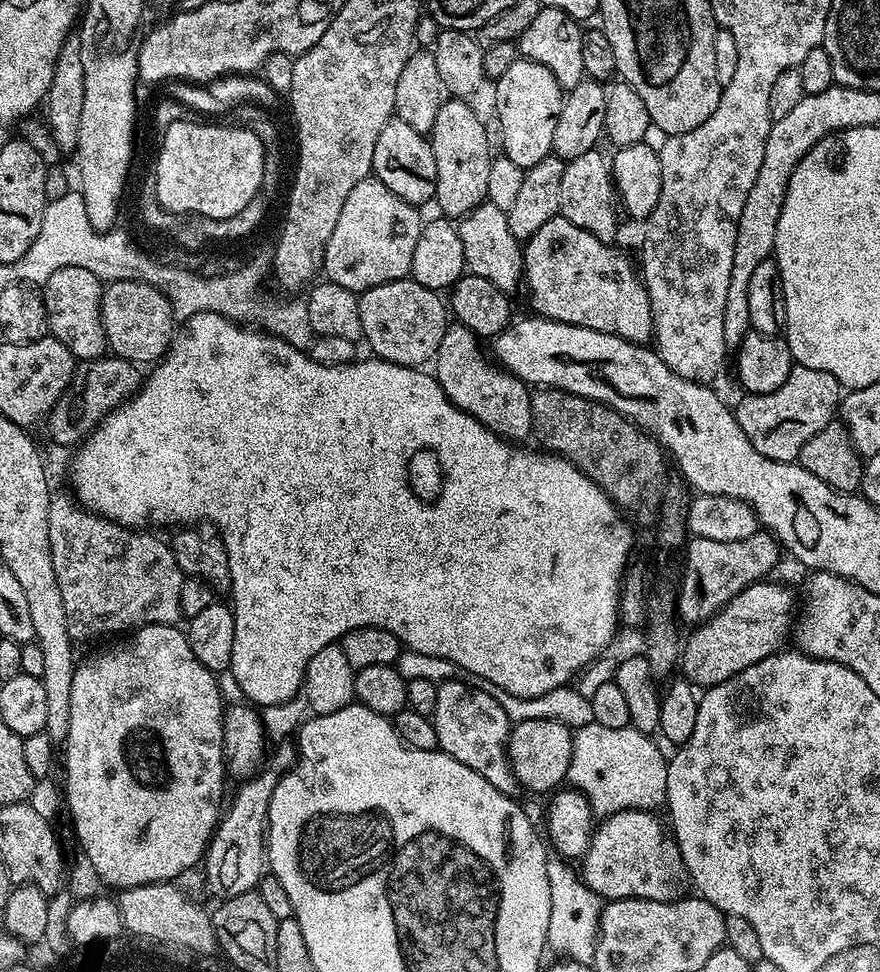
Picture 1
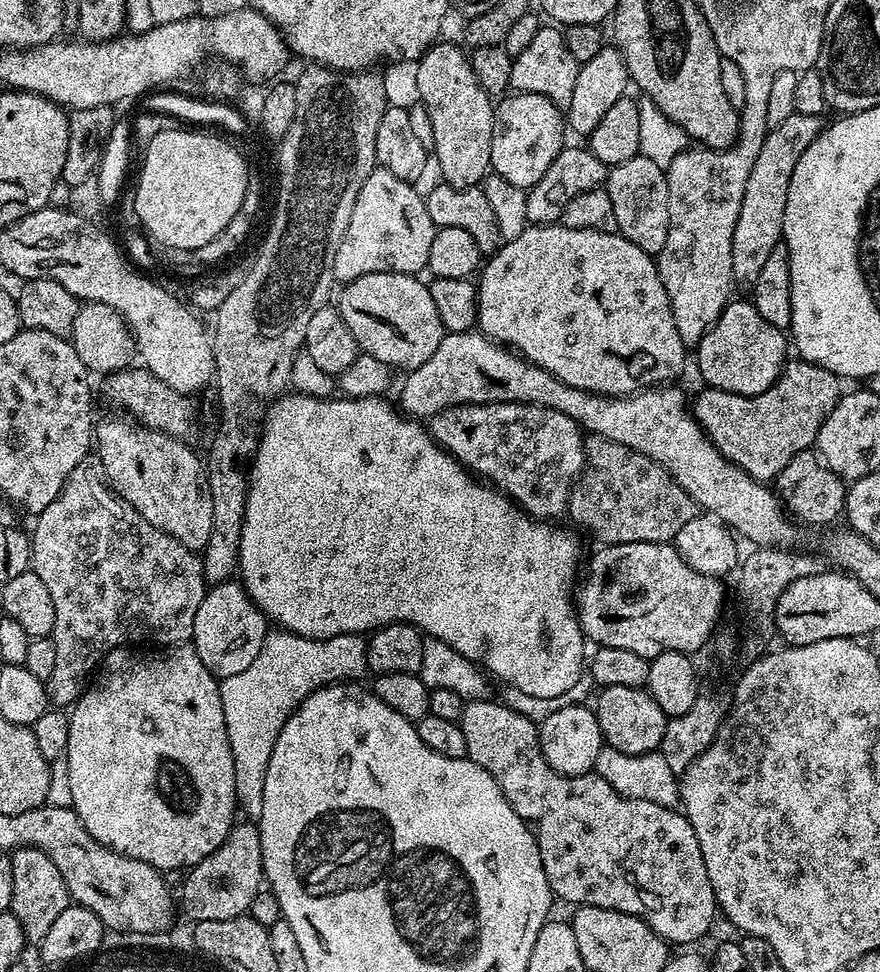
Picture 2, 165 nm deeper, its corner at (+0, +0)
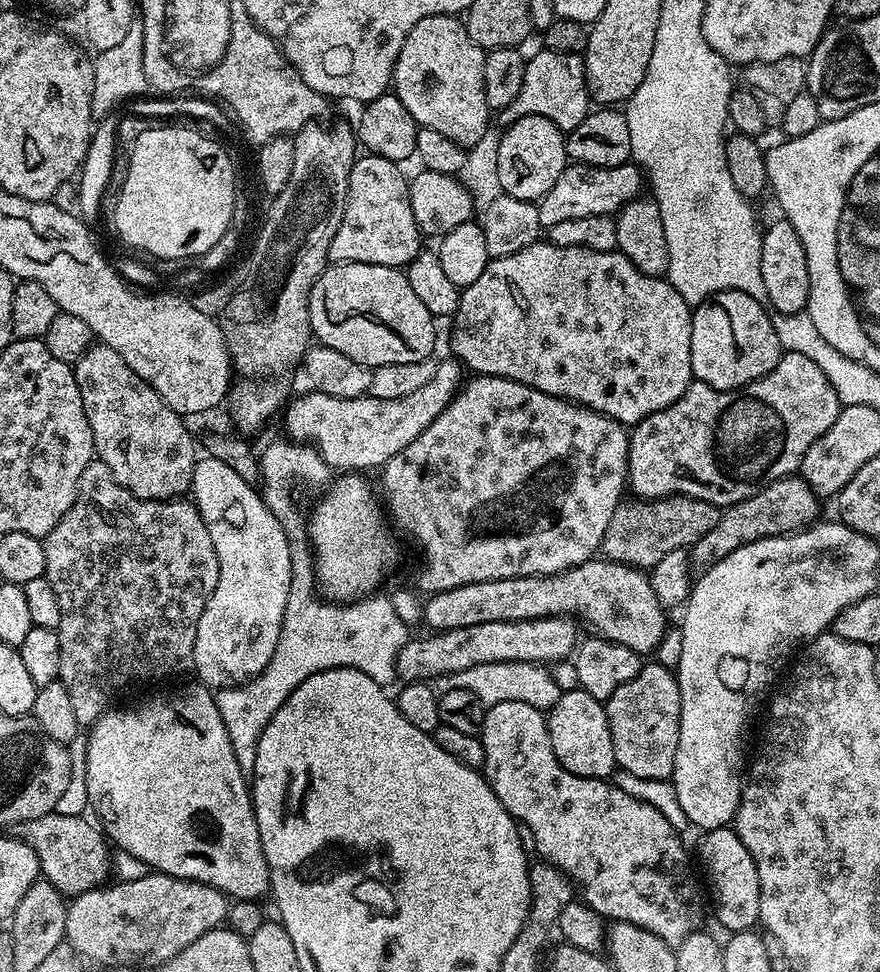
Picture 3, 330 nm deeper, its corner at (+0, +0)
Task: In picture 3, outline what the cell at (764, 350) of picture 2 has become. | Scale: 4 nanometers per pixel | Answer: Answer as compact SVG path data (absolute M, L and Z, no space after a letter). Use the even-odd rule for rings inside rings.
M738 290L714 292L695 305L690 334L692 375L699 383L723 392L739 390L768 376L778 366L782 349L769 309Z

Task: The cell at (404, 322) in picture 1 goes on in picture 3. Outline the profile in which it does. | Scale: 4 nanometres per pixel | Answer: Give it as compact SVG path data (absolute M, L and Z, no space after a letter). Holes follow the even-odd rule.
M362 262L329 263L310 290L308 313L312 335L319 343L330 350L338 350L338 354L346 354L346 358L350 358L354 363L364 364L371 369L391 364L422 362L429 359L436 348L437 321L414 294L407 271L398 268Z

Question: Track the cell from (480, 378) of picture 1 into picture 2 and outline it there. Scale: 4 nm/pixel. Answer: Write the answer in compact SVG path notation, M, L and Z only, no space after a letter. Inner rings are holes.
M459 404L458 406L444 408L438 415L431 417L430 431L432 433L432 439L435 440L440 447L446 449L463 468L468 469L473 477L487 482L493 488L500 489L508 499L520 505L521 509L527 512L533 520L552 522L557 519L555 516L561 515L563 517L565 513L567 513L568 497L571 496L576 481L580 479L585 469L584 441L586 436L580 425L574 422L574 418L566 418L566 414L562 414L558 410L550 410L537 404Z

